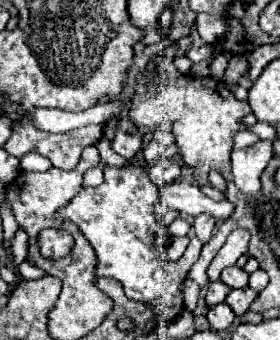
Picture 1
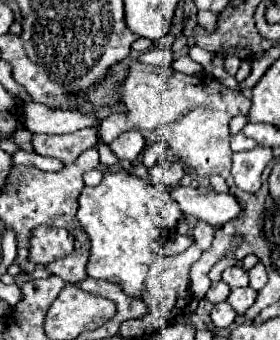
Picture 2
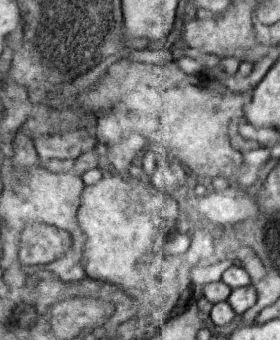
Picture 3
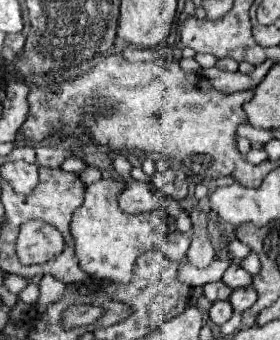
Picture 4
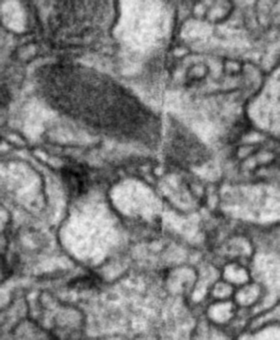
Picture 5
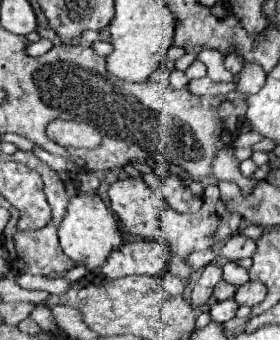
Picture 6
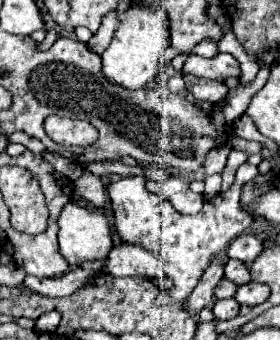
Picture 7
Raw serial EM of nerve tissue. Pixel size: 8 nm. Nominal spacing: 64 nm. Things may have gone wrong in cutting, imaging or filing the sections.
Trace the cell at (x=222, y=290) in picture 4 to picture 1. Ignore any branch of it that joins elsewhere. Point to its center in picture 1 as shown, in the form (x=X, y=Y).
(x=217, y=292)

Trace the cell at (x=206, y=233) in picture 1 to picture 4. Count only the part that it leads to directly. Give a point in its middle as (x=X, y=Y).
(x=202, y=254)

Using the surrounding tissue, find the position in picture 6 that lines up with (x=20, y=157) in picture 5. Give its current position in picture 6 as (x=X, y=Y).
(x=20, y=157)

